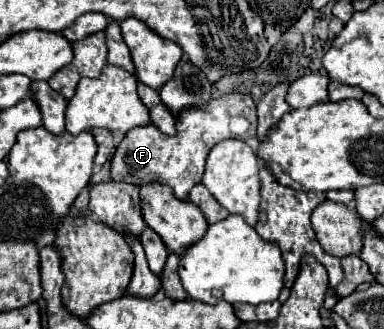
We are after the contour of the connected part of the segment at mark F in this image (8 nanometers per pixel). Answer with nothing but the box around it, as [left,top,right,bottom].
[110,83,256,199]

